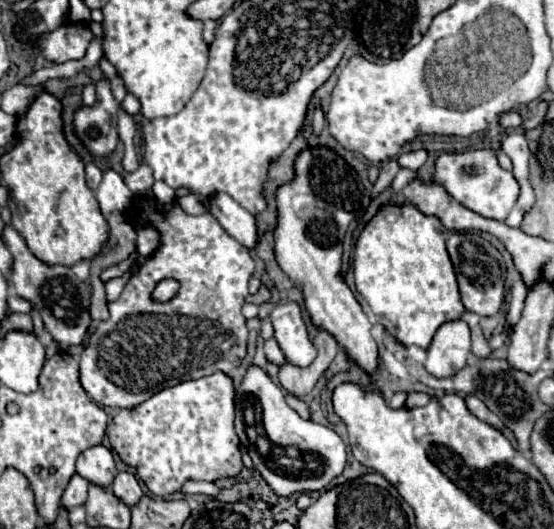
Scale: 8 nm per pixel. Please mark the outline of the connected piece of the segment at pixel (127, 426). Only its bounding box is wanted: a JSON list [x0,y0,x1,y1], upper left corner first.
[107,372,243,496]

